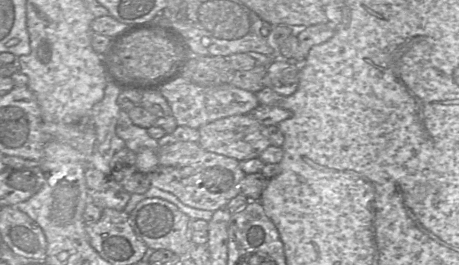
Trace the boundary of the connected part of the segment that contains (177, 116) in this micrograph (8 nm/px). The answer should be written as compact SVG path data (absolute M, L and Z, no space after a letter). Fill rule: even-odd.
M178 77L163 85L158 91L169 106L169 126L196 129L215 120L235 115L247 115L259 105L254 93L239 89L230 84L199 86Z

